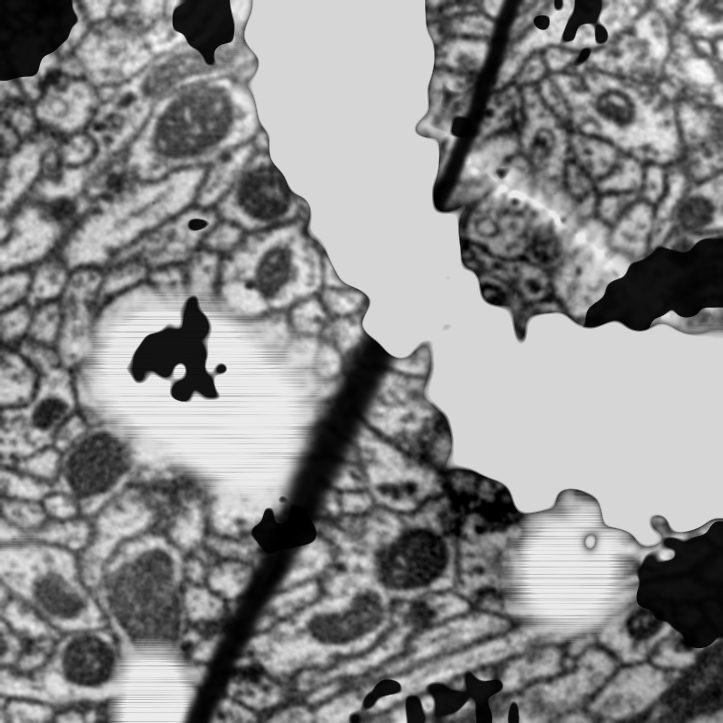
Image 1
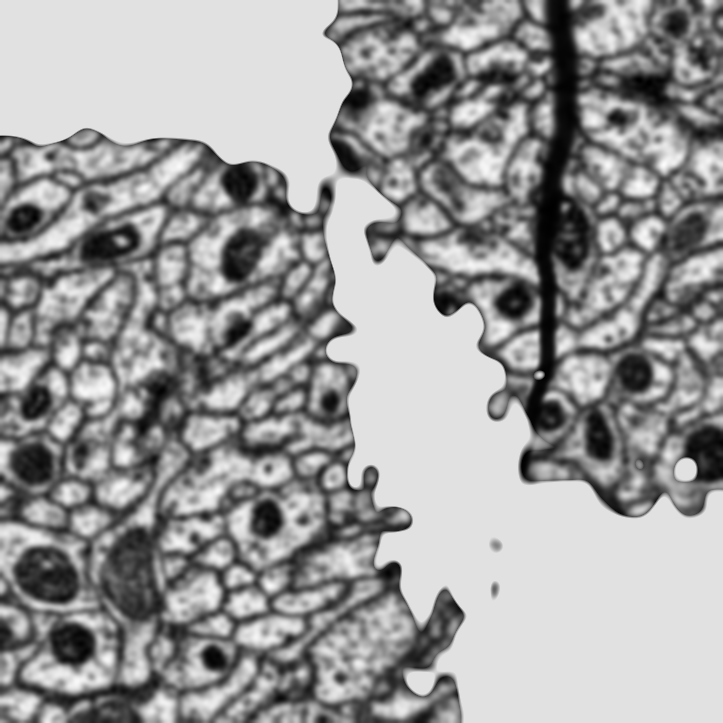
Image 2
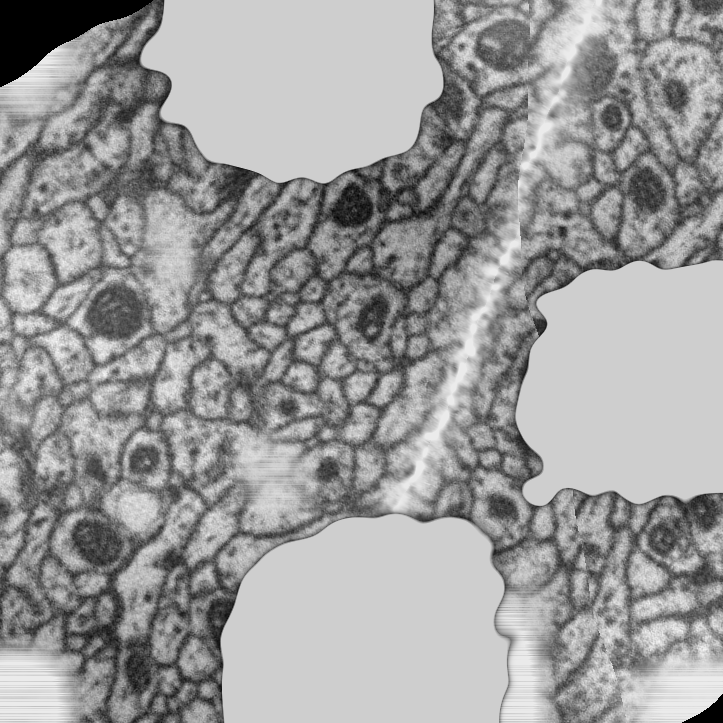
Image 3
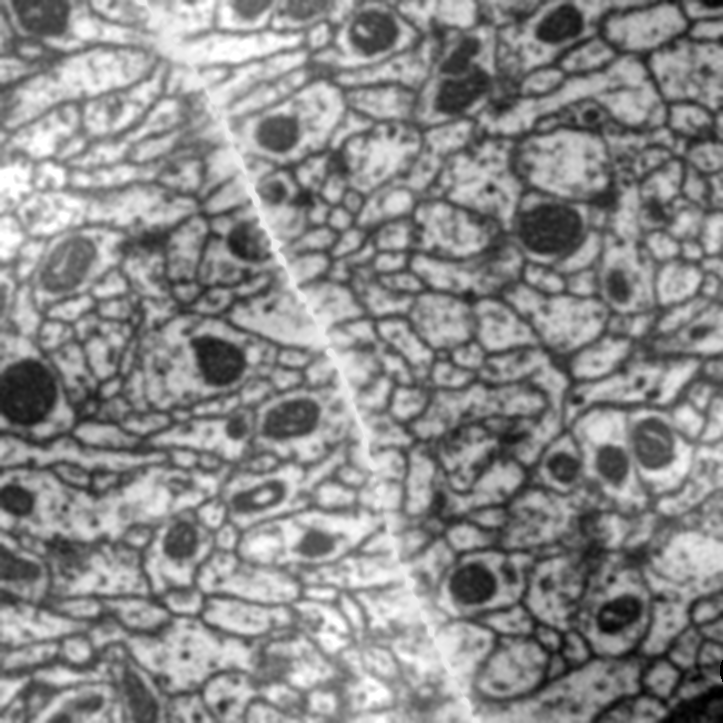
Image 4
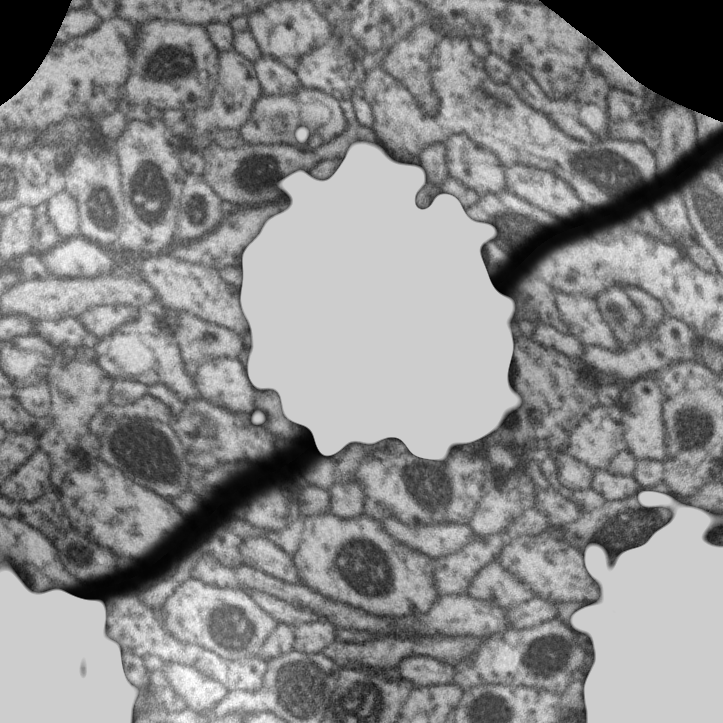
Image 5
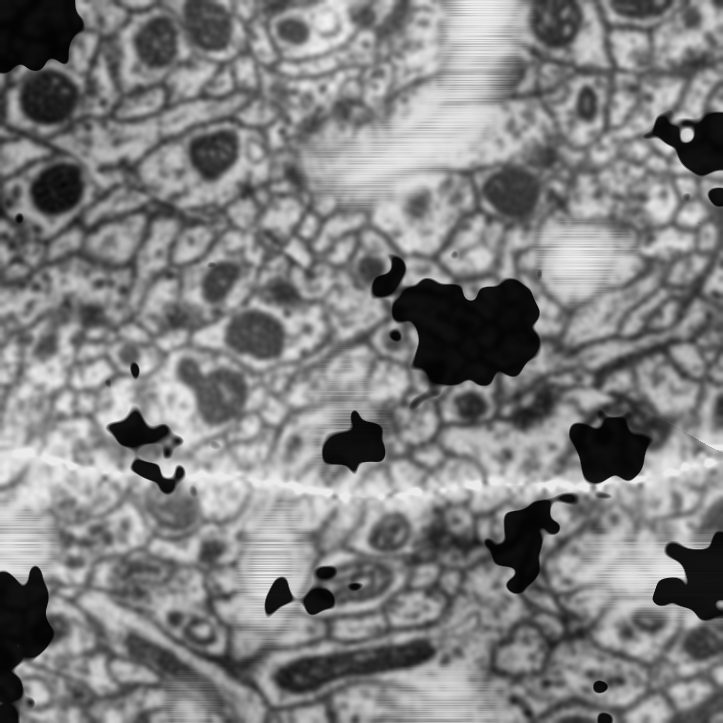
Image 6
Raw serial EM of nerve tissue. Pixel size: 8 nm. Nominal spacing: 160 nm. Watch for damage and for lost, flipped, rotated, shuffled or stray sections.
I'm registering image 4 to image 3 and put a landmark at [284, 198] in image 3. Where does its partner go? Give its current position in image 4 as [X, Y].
[277, 557]

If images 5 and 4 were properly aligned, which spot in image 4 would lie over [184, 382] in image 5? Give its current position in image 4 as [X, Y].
[541, 311]

